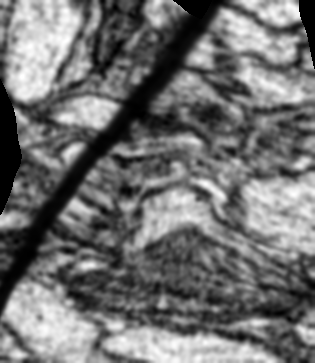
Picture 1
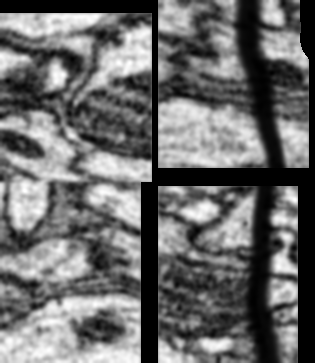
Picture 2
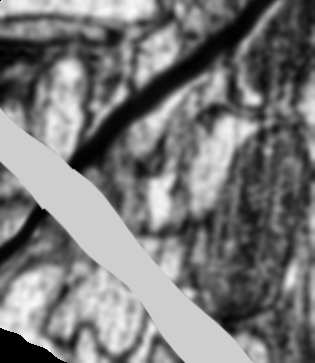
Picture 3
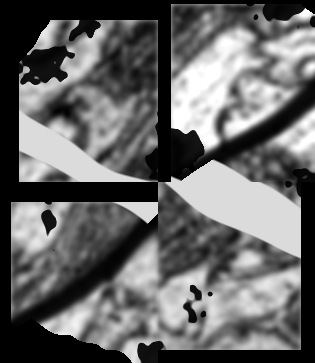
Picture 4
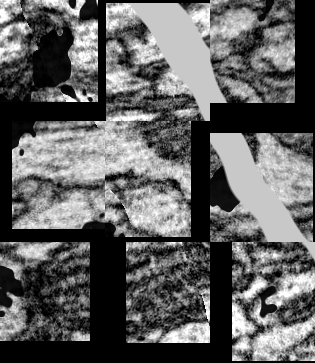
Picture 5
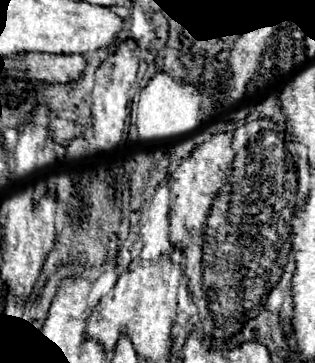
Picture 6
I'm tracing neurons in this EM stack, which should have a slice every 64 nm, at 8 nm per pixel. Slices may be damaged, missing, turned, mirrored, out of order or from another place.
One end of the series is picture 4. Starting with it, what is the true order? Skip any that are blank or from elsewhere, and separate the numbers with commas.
4, 5, 2, 3, 6, 1

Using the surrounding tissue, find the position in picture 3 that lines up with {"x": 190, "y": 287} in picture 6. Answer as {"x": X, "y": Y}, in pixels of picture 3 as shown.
{"x": 191, "y": 282}

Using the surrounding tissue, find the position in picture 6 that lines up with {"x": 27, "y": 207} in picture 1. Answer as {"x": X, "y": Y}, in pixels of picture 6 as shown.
{"x": 222, "y": 72}

